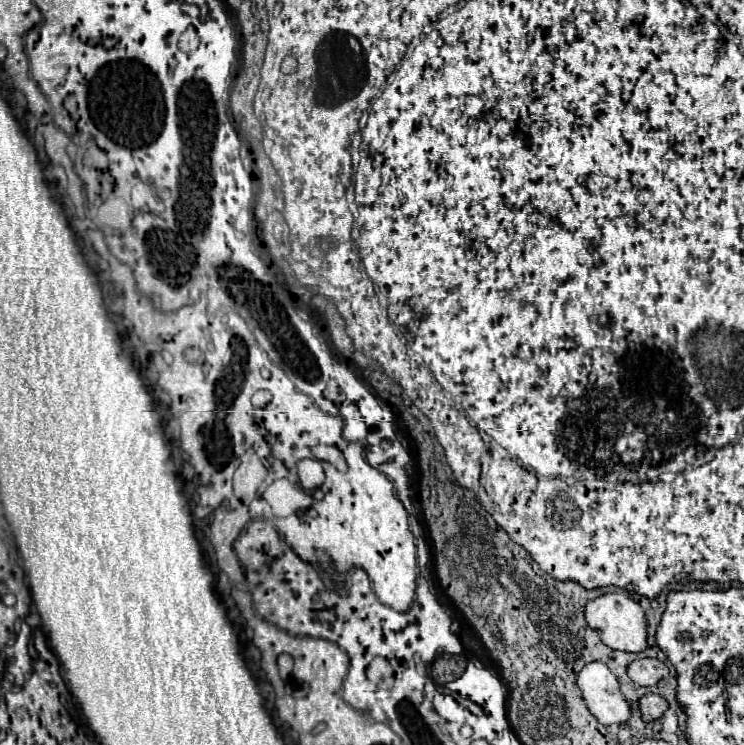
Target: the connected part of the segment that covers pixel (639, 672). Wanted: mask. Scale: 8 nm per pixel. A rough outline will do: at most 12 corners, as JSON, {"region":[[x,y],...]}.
{"region":[[637,659],[627,673],[637,685],[653,687],[669,677],[659,659]]}

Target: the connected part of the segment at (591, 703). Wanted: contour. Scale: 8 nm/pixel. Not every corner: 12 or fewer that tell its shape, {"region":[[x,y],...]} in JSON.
{"region":[[589,663],[577,685],[595,719],[623,725],[631,703],[603,663]]}

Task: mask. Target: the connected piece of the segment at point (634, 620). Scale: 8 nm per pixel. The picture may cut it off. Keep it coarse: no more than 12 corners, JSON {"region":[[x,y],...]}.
{"region":[[625,593],[585,605],[585,619],[617,651],[647,649],[647,617]]}

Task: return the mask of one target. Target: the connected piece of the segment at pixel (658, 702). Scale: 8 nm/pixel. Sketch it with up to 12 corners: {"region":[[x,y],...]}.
{"region":[[655,693],[643,695],[643,721],[659,719],[667,701]]}

